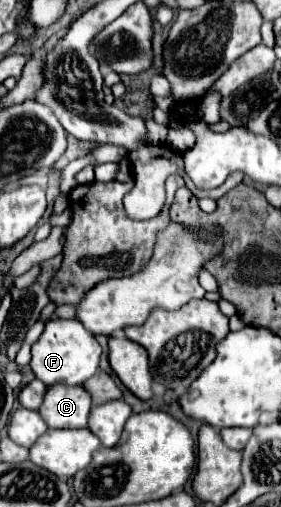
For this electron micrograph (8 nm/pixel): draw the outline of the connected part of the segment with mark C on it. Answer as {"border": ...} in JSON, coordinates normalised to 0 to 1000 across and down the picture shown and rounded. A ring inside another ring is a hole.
{"border":[[[199,755],[164,763],[157,795],[142,799],[135,815],[185,846],[278,846],[306,842],[320,807],[327,787],[292,759],[249,763],[228,755]]]}

